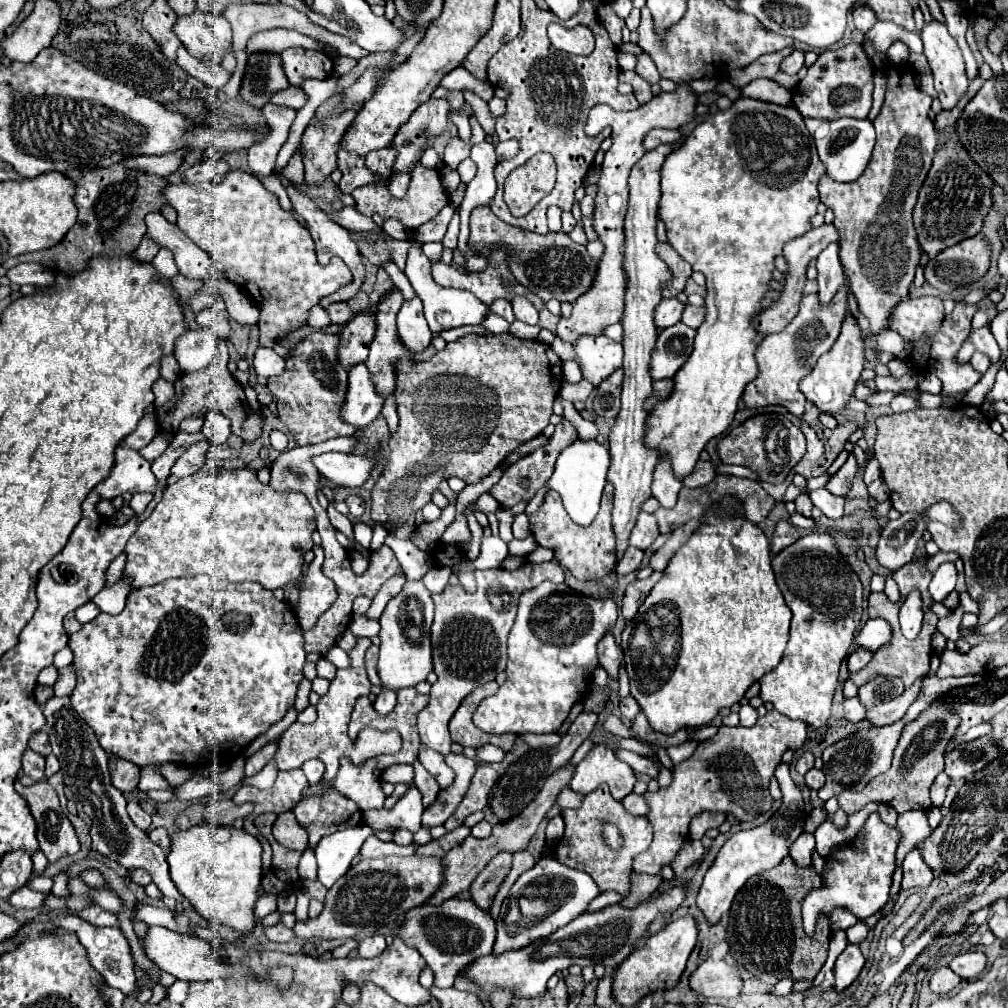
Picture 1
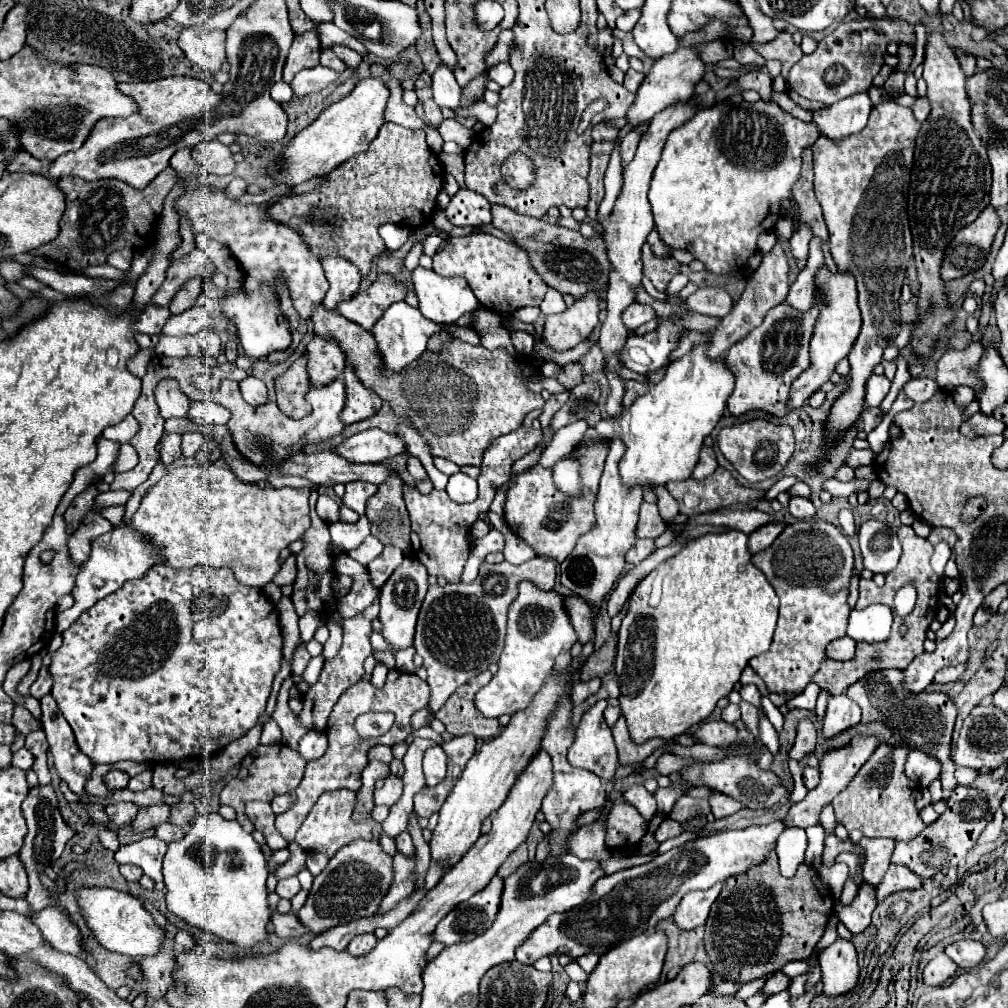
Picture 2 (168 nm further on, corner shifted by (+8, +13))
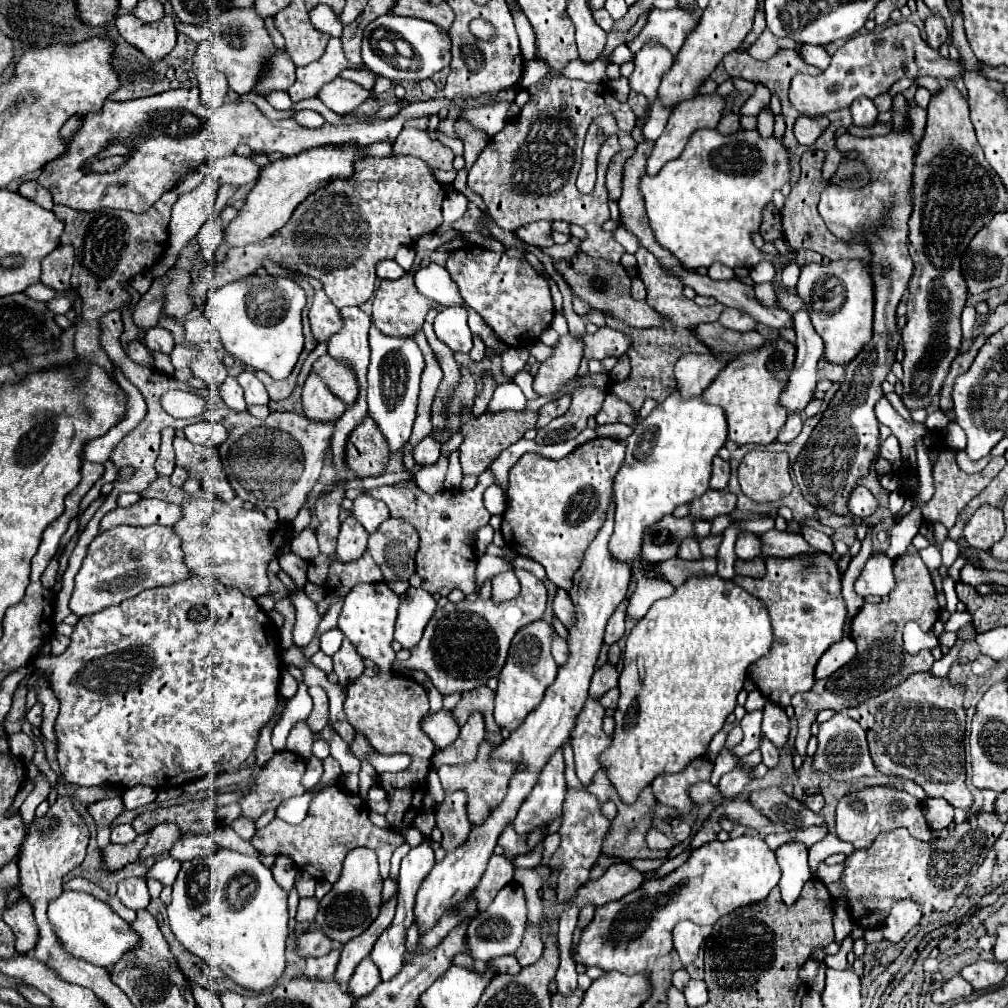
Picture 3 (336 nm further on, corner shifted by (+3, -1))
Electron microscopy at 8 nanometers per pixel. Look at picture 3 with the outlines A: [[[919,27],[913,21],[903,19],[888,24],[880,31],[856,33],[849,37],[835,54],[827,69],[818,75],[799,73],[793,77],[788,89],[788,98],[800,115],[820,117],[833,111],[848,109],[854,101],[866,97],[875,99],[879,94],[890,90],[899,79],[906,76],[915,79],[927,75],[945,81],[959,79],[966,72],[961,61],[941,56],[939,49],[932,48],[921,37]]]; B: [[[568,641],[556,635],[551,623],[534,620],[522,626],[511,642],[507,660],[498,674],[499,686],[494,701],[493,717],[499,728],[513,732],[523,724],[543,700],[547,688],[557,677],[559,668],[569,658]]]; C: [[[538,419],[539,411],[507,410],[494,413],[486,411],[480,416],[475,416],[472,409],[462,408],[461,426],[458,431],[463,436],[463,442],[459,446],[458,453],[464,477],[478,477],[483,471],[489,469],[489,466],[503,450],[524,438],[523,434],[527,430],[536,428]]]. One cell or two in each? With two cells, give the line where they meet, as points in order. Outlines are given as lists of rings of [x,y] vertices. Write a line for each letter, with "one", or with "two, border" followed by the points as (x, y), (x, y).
A: one
B: two, border (555, 634), (552, 640), (551, 654), (560, 666)
C: one

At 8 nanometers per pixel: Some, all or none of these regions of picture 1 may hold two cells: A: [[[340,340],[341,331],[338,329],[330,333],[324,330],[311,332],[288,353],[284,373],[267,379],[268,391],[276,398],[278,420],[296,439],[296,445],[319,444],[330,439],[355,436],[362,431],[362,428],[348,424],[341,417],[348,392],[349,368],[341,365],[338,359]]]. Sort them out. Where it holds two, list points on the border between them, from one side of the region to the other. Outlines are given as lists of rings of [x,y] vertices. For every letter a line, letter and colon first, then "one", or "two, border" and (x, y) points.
A: one

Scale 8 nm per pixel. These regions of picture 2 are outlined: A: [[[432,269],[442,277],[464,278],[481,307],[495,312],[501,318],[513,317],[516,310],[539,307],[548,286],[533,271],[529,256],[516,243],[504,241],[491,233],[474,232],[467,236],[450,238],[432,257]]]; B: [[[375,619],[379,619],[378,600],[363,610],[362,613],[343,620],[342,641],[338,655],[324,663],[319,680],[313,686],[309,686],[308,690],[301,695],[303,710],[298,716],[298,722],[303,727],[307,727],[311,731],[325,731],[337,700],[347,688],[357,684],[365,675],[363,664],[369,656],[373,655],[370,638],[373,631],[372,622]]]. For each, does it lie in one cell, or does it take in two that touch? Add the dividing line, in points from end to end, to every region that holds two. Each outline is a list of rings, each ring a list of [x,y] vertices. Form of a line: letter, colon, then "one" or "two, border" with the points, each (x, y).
A: one
B: one

